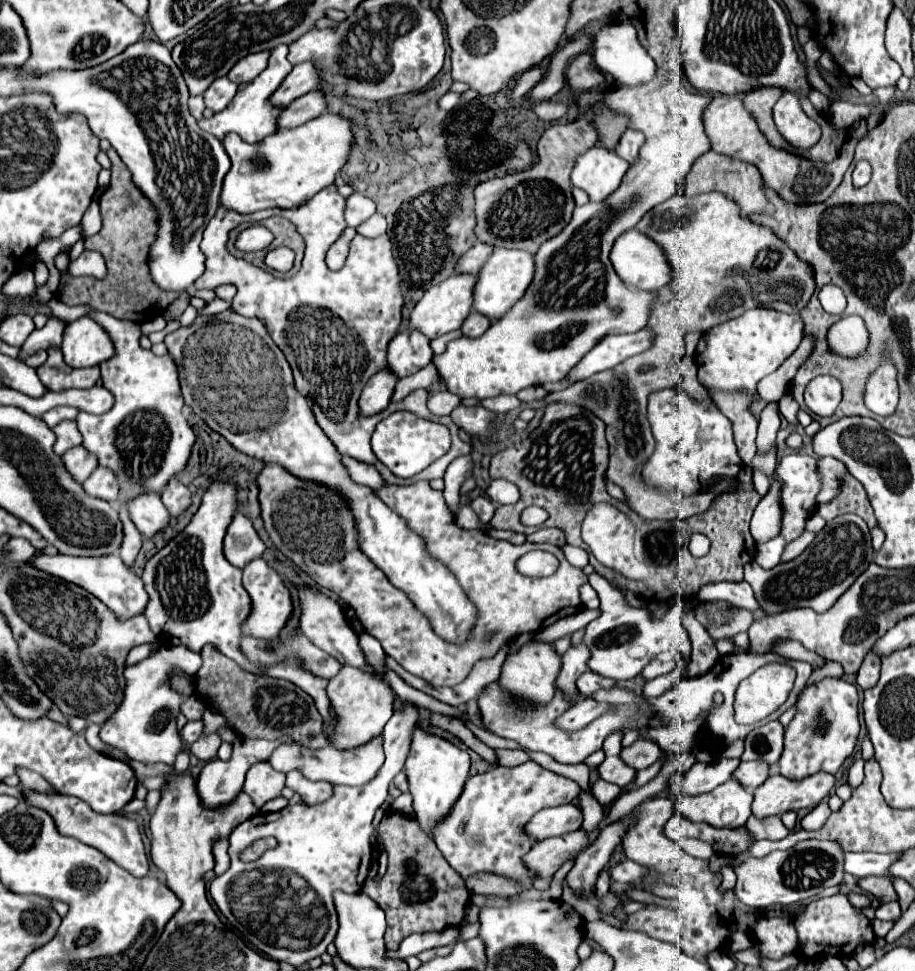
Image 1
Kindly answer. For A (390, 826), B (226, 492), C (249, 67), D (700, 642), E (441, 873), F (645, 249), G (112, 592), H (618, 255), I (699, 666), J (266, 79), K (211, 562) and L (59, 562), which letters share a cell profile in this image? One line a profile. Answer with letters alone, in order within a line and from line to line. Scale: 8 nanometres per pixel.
A E
B K
C
D I
F H
G L
J

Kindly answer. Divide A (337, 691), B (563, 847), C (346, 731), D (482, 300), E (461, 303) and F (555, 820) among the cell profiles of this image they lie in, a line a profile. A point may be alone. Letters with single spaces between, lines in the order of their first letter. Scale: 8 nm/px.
A C
B
D
E
F

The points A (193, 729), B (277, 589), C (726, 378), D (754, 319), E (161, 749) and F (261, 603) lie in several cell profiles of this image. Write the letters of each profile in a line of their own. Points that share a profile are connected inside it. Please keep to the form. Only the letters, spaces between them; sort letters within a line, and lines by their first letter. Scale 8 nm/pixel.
A
B F
C D
E

